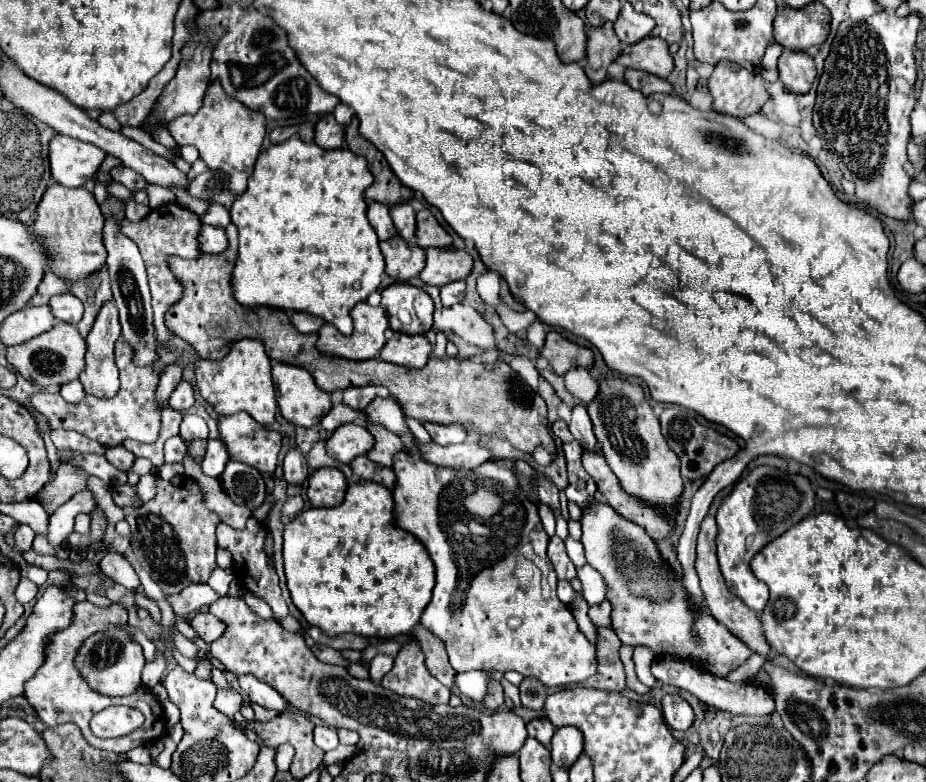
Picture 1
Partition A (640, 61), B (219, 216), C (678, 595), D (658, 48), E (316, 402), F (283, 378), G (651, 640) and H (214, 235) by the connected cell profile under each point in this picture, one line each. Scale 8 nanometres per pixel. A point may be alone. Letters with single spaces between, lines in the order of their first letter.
A D
B
C G
E F
H

